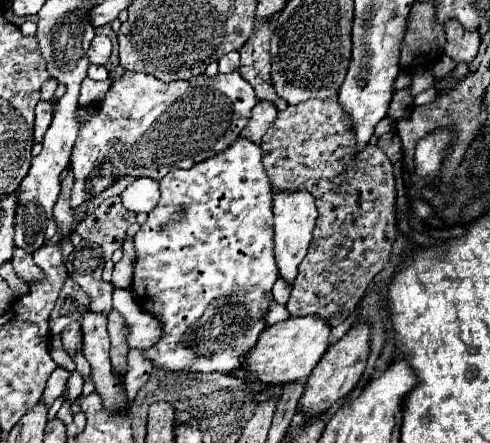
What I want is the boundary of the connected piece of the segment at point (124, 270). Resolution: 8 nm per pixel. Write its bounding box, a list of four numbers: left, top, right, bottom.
[113,236,135,287]

